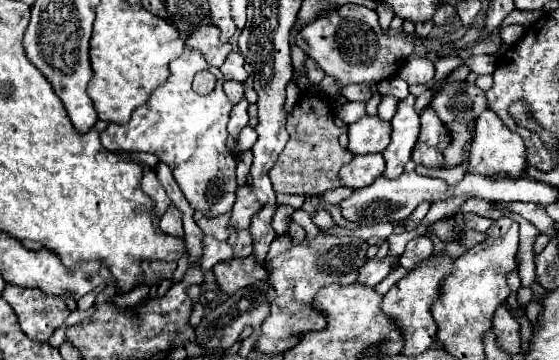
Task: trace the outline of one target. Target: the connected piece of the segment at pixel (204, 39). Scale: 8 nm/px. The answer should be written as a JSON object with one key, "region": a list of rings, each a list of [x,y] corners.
{"region":[[[202,25],[198,27],[188,39],[186,39],[186,47],[192,51],[200,51],[204,55],[204,59],[212,65],[212,67],[220,67],[226,59],[226,55],[232,51],[230,43],[222,45],[220,37],[218,37],[218,29],[214,25]]]}

